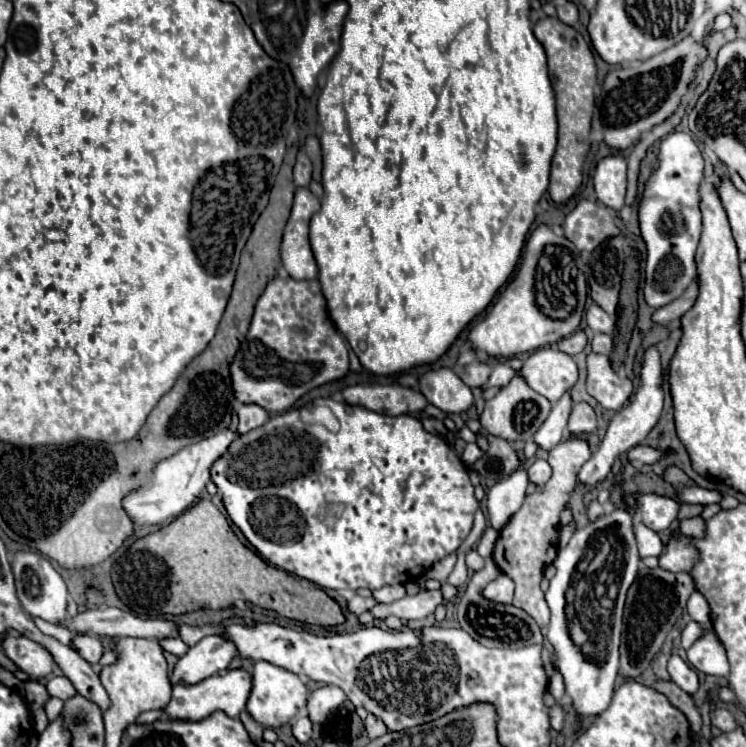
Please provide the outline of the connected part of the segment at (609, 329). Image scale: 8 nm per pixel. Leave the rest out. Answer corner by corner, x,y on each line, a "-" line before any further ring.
591,304
587,308
585,320
587,320
587,326
593,332
605,332
605,334
613,334
615,332
615,320
603,308
599,308
595,304

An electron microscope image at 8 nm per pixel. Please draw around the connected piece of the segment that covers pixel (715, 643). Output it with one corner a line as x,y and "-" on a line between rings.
713,630
707,632
703,638
699,638
687,650
687,660
697,672
711,674
717,678
727,678
729,674
729,662
725,656
725,648

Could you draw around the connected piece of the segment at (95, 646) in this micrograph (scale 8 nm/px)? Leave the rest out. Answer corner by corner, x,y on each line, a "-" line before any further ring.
79,634
79,636
73,636
71,644
69,644
77,654
81,654
89,664
93,662
99,662
101,654
103,654
103,646
101,642
91,636
91,634

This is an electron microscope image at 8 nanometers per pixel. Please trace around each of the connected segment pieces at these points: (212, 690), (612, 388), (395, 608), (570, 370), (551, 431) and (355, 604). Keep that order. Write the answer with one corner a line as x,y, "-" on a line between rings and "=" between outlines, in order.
235,668
235,670
227,670
223,676
213,674
197,684
173,686
173,698
163,710
167,716
179,718
179,720
203,720
217,710
223,710
225,714
235,718
245,708
249,692
251,692
251,672
243,668
=
587,354
587,392
607,410
619,410
631,396
631,380
619,378
605,354
=
421,590
413,598
405,596
401,600
395,600
391,604
377,604
371,614
377,620
385,620
387,616
397,616
401,620
413,620
413,618
425,618
433,614
433,610
441,604
441,590
=
545,346
535,350
523,364
521,376
527,380
527,384
549,398
553,404
569,392
579,374
577,374
577,364
573,358
555,346
=
565,394
551,410
549,418
543,422
543,426
537,430
537,434
533,436
533,442
537,444
537,448
541,450
551,450
553,446
557,446
563,438
563,430
567,426
567,418
571,412
571,396
=
353,596
351,600
347,600
347,608
349,612
353,612
355,616
359,616
365,610
371,610
375,606
375,598
361,598
361,596

